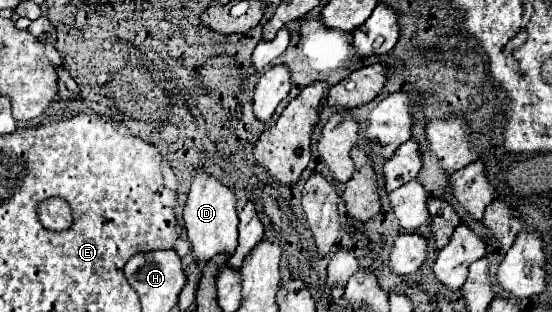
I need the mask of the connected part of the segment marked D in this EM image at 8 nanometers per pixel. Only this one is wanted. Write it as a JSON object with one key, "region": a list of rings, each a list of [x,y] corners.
{"region":[[[198,175],[190,187],[188,201],[184,205],[184,227],[192,243],[192,257],[196,263],[208,263],[220,253],[224,253],[228,259],[238,243],[238,213],[234,193],[210,175]]]}

